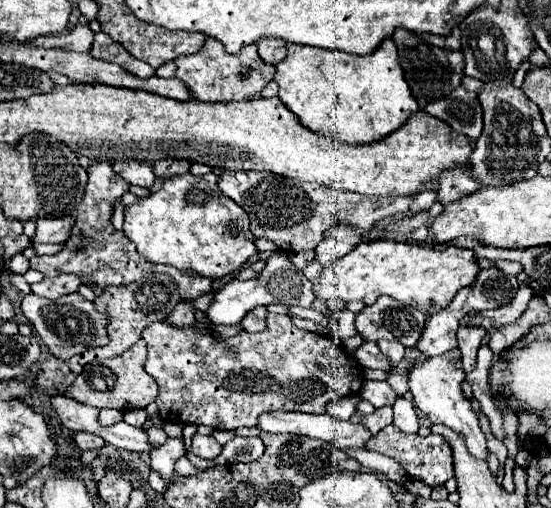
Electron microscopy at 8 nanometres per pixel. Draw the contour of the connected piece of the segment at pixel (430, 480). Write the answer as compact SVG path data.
M388 425L380 433L374 435L374 441L370 441L370 451L378 451L378 453L384 453L384 455L396 459L412 479L420 479L430 487L444 485L454 475L452 451L441 435L430 434L428 437L420 437L416 433L414 435L404 433L396 425Z

